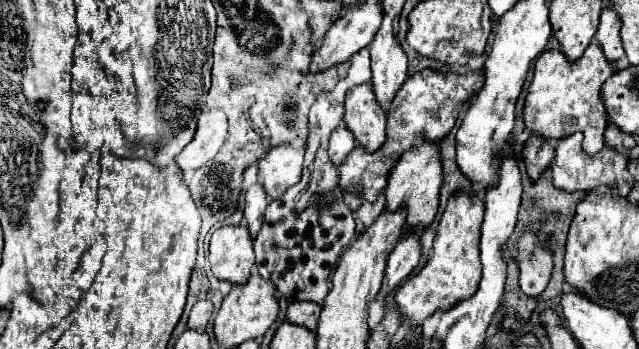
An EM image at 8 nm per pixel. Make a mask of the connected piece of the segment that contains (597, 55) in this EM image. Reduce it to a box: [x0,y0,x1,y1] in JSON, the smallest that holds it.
[524,43,614,155]

